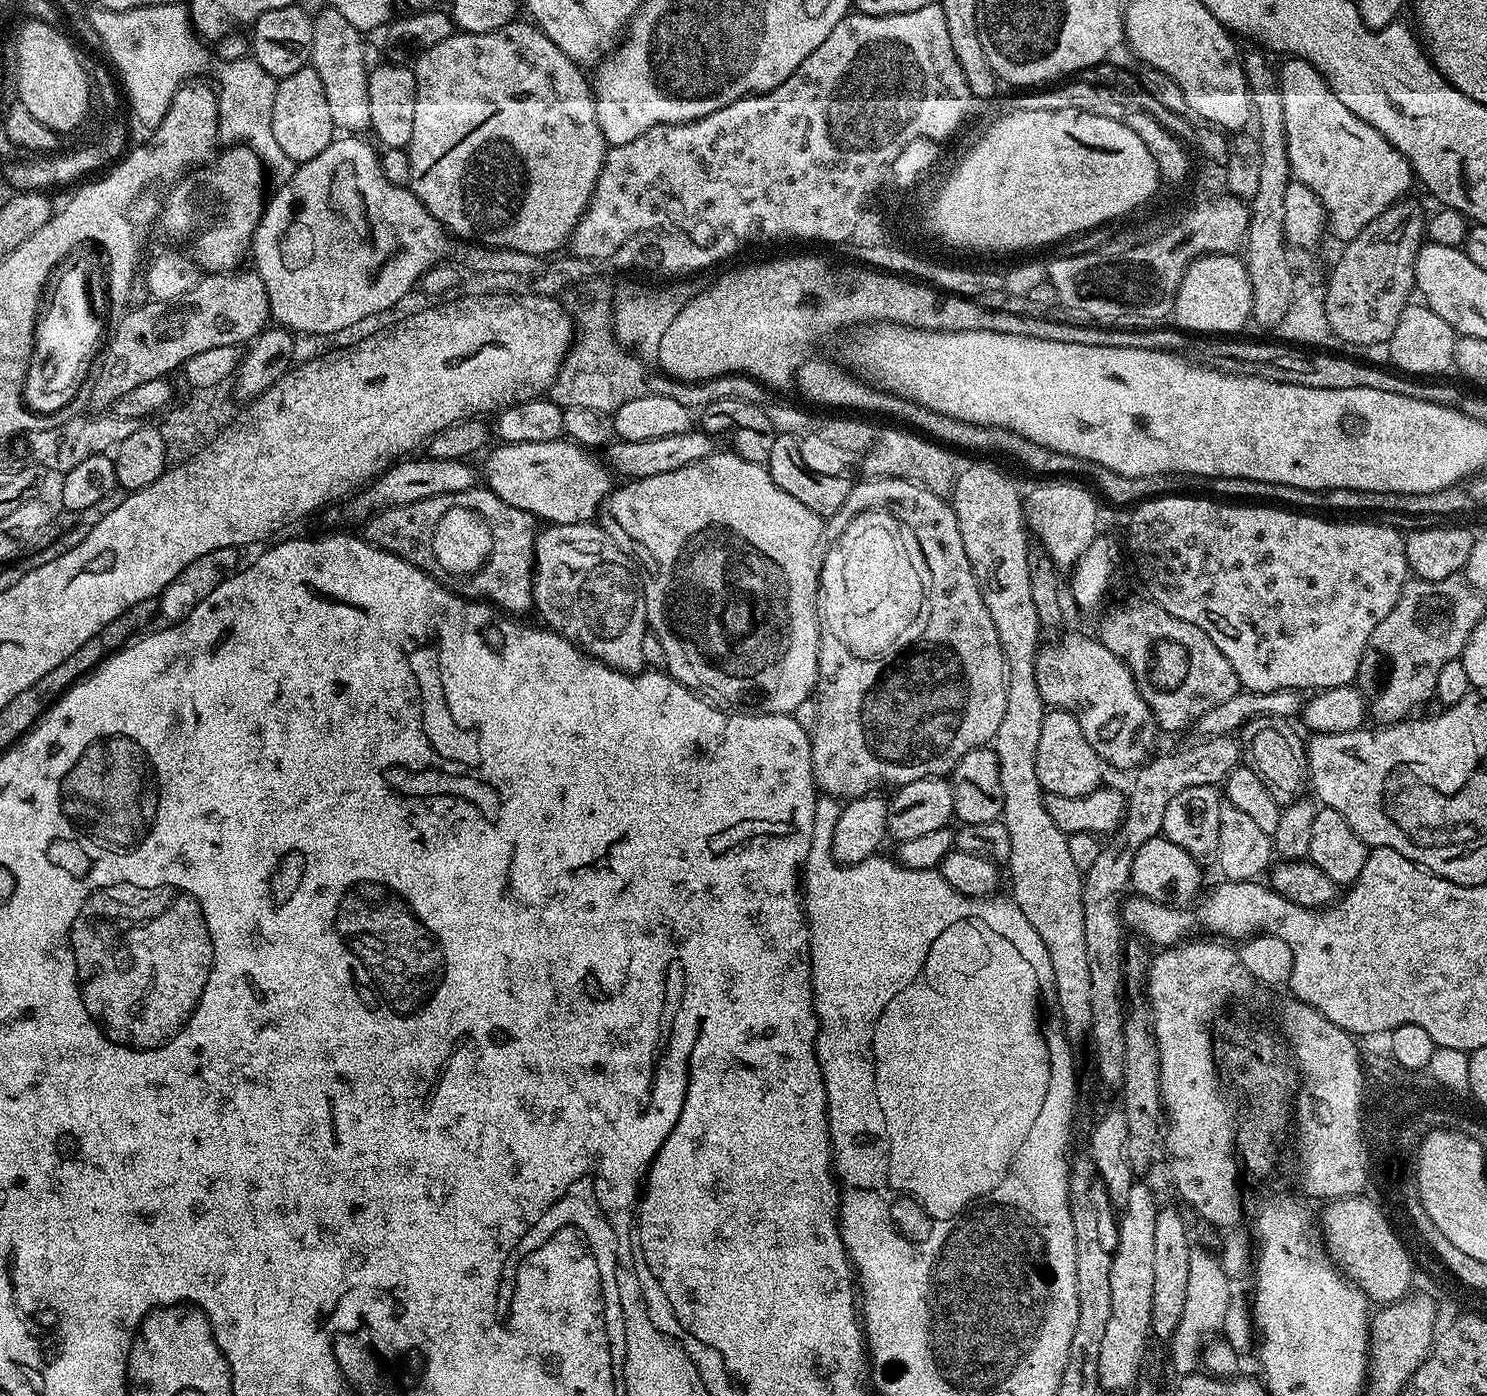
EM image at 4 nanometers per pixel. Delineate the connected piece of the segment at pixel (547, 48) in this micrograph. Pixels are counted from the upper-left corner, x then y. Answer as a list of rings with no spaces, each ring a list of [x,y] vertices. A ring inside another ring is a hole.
[[[517,18],[512,23],[502,26],[498,30],[493,32],[487,32],[486,34],[474,34],[473,32],[461,32],[457,31],[450,38],[446,38],[442,42],[438,42],[438,46],[430,46],[425,52],[419,53],[415,57],[416,64],[414,63],[414,71],[416,73],[416,101],[414,102],[414,134],[410,138],[410,142],[407,146],[407,153],[409,156],[410,170],[410,187],[413,194],[419,198],[424,204],[424,208],[433,216],[437,224],[443,226],[453,237],[456,236],[480,236],[481,245],[487,246],[492,250],[503,250],[506,248],[513,248],[519,252],[525,252],[526,254],[534,254],[541,258],[547,257],[547,252],[556,252],[560,247],[569,243],[573,230],[576,228],[576,223],[580,221],[580,216],[588,208],[588,203],[592,200],[592,195],[596,189],[596,183],[598,182],[598,174],[602,170],[604,165],[604,159],[609,150],[609,143],[605,140],[602,130],[598,126],[598,114],[596,113],[596,98],[594,95],[593,85],[584,77],[585,69],[576,61],[570,59],[566,54],[562,54],[562,50],[558,46],[554,46],[554,42],[550,42],[550,38],[546,38],[543,31],[536,27],[531,22],[525,22],[523,19]]]

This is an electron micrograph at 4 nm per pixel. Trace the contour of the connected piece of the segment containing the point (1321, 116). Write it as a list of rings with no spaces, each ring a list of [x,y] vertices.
[[[1288,58],[1278,68],[1278,87],[1282,94],[1282,106],[1286,114],[1286,146],[1288,147],[1288,161],[1292,167],[1295,179],[1304,183],[1320,199],[1324,208],[1327,227],[1340,239],[1347,242],[1358,238],[1362,230],[1378,214],[1382,214],[1391,204],[1405,199],[1414,185],[1414,173],[1408,165],[1408,159],[1395,148],[1390,141],[1374,126],[1362,122],[1330,90],[1330,86],[1324,81],[1324,76],[1318,74],[1318,70],[1309,60]]]

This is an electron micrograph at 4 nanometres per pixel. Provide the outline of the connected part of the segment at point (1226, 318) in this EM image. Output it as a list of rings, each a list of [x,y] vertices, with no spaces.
[[[1205,254],[1188,265],[1180,278],[1174,309],[1175,323],[1181,329],[1189,333],[1236,332],[1244,323],[1252,320],[1252,287],[1248,265],[1243,259],[1232,259],[1236,258],[1228,254]]]

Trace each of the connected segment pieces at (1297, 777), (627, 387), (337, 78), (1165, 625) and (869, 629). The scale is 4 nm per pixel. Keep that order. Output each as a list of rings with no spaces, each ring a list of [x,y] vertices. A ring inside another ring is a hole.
[[[1256,716],[1238,732],[1243,763],[1264,779],[1266,790],[1270,790],[1274,802],[1281,806],[1301,799],[1303,792],[1300,791],[1304,784],[1306,788],[1310,776],[1305,741],[1296,737],[1292,723],[1287,716]]]
[[[586,302],[579,306],[578,314],[573,317],[572,346],[550,389],[550,399],[559,408],[594,409],[610,414],[626,402],[651,393],[645,361],[616,341],[613,311],[612,304],[599,308],[593,302]]]
[[[327,6],[321,8],[321,12],[315,13],[312,21],[312,58],[310,67],[316,71],[318,78],[322,78],[322,91],[326,94],[326,102],[330,105],[330,118],[336,123],[337,129],[348,134],[360,134],[363,133],[363,128],[368,130],[372,126],[370,94],[368,93],[369,71],[363,62],[363,48],[366,40],[358,29],[350,26],[350,22],[346,22],[346,18],[342,18],[342,14],[338,14],[336,8]]]
[[[1151,599],[1128,600],[1121,608],[1116,608],[1108,616],[1108,621],[1100,628],[1098,639],[1110,650],[1110,654],[1118,657],[1132,672],[1136,679],[1138,690],[1148,704],[1148,709],[1155,716],[1157,725],[1168,732],[1180,732],[1184,727],[1195,725],[1203,712],[1214,706],[1222,706],[1226,698],[1234,698],[1234,694],[1241,691],[1242,685],[1234,674],[1234,666],[1210,642],[1210,638],[1198,626],[1190,622],[1182,622],[1182,618],[1174,618],[1166,610],[1162,610]]]
[[[883,509],[865,511],[854,524],[847,524],[846,530],[832,542],[830,555],[827,553],[821,561],[818,610],[823,625],[856,657],[883,659],[914,622],[921,619],[926,604],[926,584],[921,571],[919,574],[902,548],[900,532],[899,520],[890,520]]]

